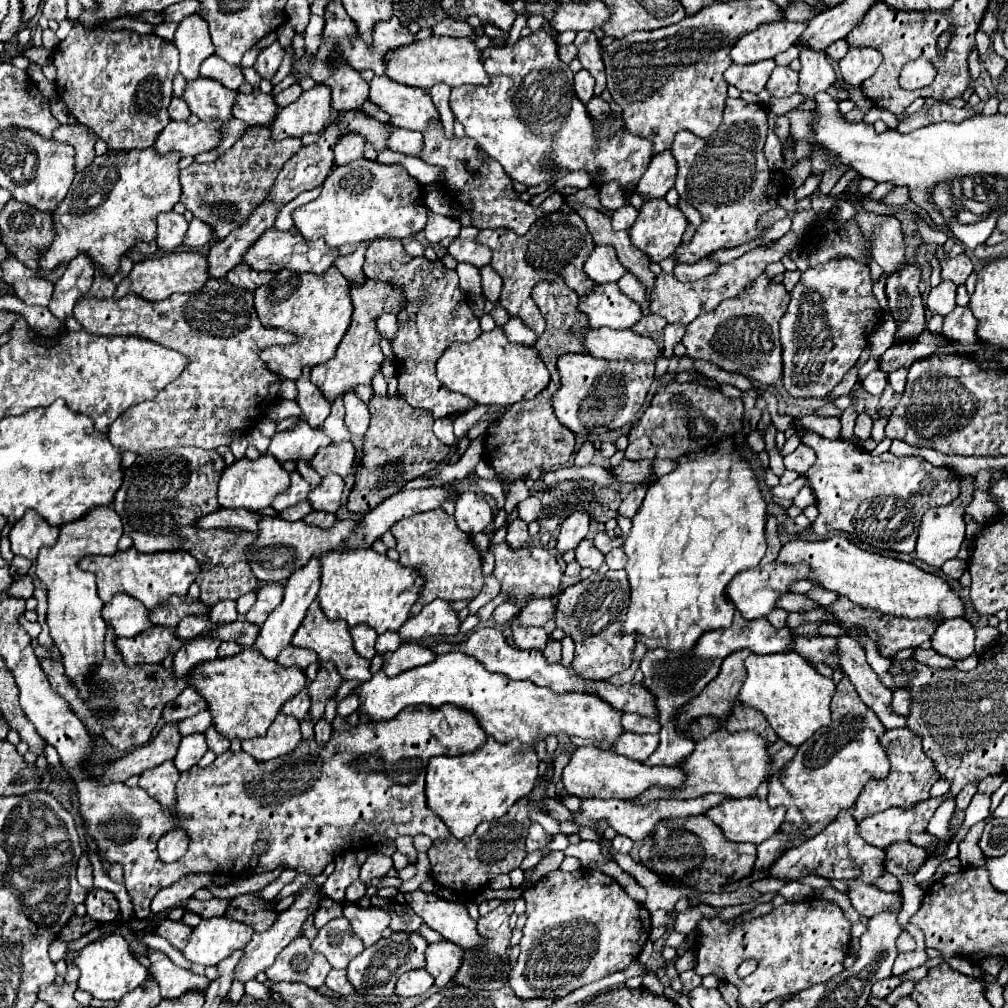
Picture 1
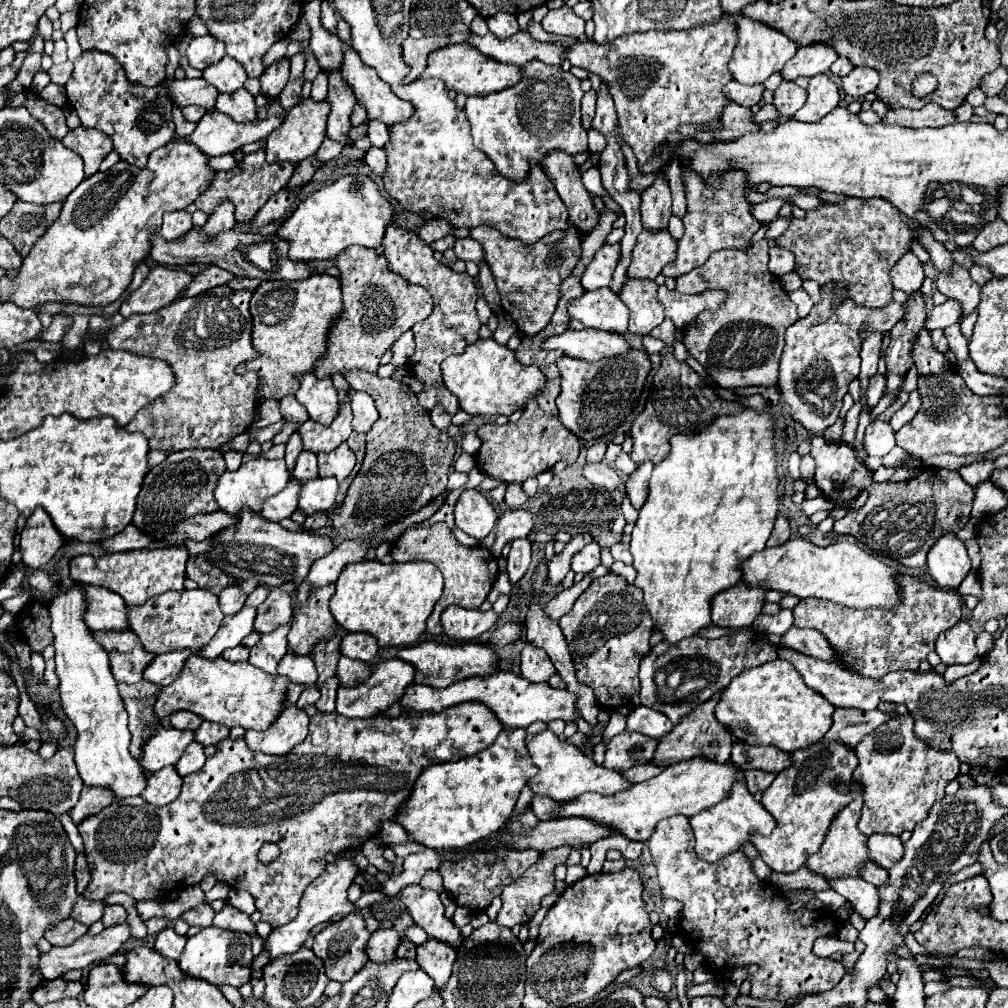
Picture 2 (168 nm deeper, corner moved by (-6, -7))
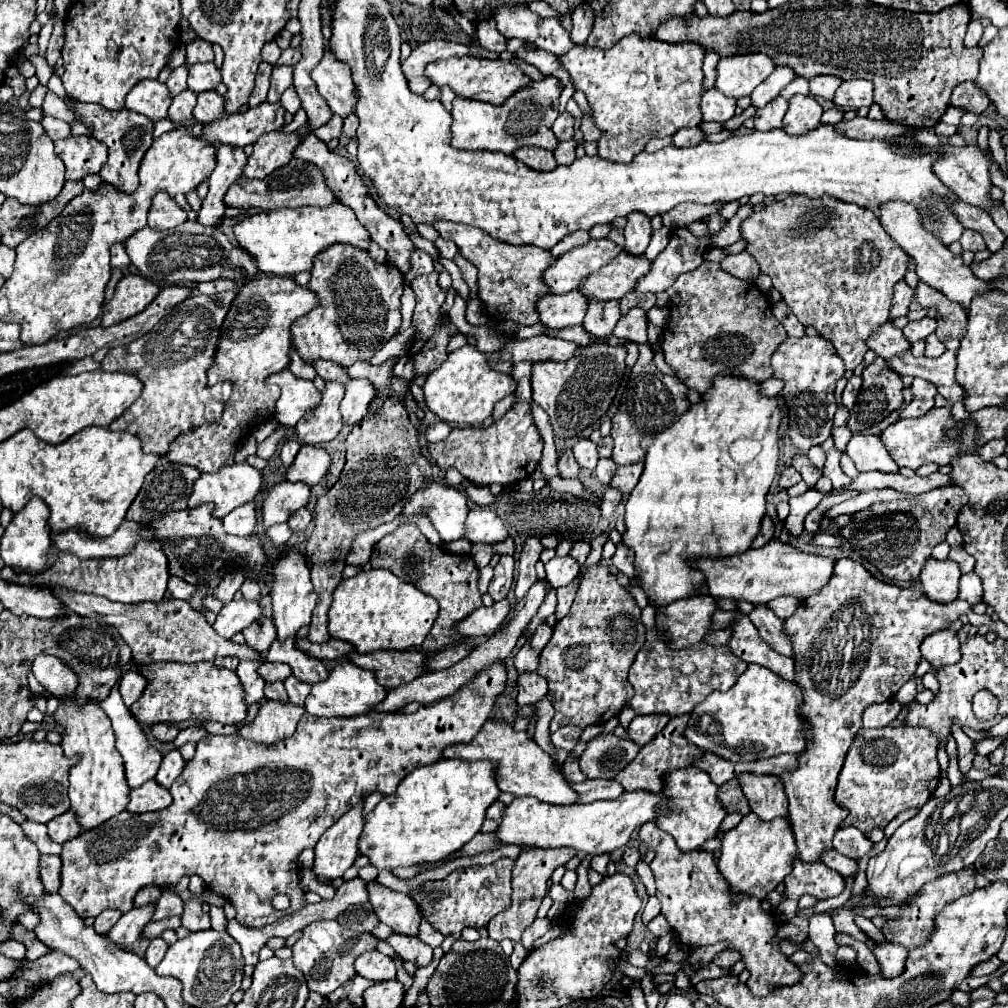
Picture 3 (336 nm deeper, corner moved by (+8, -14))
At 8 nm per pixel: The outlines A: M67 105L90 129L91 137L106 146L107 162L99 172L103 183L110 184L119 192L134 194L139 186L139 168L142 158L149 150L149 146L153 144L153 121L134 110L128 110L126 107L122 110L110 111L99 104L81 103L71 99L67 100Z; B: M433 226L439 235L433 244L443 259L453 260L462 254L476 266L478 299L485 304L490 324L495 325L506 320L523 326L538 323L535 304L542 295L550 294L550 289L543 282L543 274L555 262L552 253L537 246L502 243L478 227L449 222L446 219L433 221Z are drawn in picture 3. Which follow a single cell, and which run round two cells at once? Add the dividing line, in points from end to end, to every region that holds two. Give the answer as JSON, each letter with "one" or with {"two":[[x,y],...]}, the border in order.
{"A":"one","B":{"two":[[439,237],[450,239],[457,247],[459,253]]}}

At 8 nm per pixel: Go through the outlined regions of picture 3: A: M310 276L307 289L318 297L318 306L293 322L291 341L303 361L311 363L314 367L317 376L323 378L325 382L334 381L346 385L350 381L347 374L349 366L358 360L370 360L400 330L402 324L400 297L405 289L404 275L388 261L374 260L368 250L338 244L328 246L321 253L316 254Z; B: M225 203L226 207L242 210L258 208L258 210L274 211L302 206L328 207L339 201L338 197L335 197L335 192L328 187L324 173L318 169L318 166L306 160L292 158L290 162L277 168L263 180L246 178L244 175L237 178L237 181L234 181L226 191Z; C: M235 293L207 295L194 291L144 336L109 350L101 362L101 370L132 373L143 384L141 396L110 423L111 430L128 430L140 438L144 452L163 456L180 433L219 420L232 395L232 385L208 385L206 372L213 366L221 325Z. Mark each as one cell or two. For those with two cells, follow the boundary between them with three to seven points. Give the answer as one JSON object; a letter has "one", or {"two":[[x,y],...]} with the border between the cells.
{"A":{"two":[[311,363],[317,357],[321,357],[335,361],[346,369]]},"B":"one","C":"one"}

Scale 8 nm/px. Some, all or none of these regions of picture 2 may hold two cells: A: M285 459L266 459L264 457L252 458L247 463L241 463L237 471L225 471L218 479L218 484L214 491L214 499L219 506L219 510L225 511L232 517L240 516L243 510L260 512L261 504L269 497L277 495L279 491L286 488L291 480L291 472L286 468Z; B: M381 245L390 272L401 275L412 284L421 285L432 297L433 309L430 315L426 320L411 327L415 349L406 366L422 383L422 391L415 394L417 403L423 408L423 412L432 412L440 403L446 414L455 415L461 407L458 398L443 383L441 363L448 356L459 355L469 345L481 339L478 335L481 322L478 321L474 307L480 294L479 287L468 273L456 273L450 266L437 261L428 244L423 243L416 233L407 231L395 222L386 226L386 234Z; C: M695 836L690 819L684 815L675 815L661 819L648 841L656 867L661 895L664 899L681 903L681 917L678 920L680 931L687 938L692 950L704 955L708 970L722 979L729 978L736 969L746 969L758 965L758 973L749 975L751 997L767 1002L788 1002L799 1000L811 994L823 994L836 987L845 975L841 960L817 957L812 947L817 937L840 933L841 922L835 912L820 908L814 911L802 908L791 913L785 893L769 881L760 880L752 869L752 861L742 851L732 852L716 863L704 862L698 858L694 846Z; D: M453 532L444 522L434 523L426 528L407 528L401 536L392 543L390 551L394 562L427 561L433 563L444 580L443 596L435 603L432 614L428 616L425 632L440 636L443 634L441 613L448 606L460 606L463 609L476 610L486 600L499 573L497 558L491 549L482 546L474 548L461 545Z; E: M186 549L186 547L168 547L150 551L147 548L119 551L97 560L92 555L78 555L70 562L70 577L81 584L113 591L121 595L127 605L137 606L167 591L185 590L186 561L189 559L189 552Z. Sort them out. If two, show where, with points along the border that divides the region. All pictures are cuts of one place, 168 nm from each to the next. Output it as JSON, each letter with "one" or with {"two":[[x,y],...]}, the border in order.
{"A":"one","B":"one","C":"one","D":"one","E":"one"}

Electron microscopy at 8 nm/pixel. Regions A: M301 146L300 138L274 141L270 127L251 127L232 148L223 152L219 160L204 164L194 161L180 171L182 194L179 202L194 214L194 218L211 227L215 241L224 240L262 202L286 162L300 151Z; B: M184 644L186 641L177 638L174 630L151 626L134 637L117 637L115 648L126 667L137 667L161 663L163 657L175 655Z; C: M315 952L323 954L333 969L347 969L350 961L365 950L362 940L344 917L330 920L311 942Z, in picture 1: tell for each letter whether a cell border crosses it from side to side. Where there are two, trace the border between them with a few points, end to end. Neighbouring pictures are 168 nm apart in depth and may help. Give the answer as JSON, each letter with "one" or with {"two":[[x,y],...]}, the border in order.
{"A":"one","B":"one","C":"one"}

